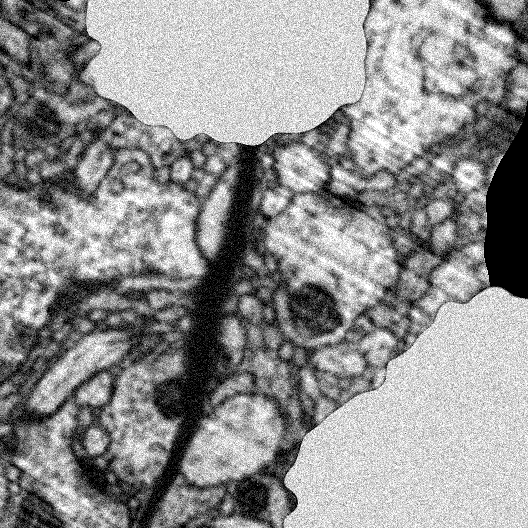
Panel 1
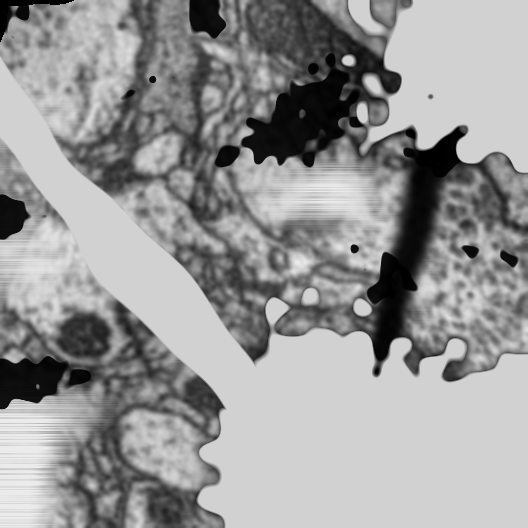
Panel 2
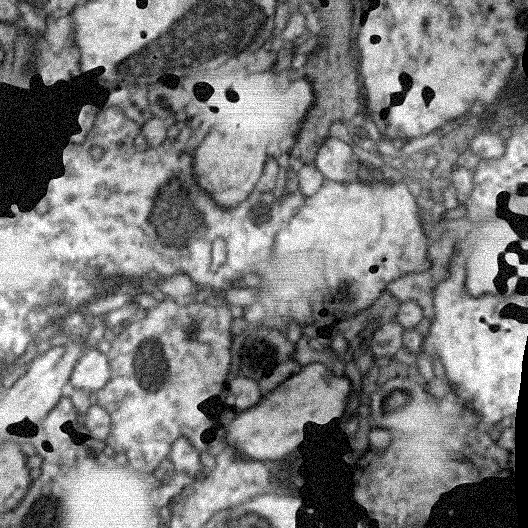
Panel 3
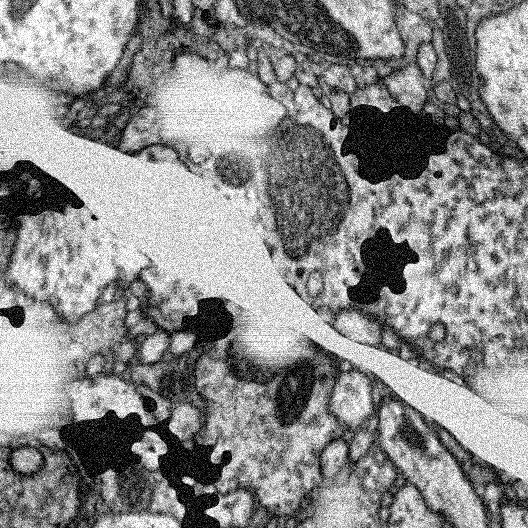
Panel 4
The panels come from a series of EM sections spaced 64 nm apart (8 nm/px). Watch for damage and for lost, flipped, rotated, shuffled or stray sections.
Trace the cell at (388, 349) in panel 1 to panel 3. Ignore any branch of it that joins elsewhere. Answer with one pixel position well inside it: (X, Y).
(409, 314)

